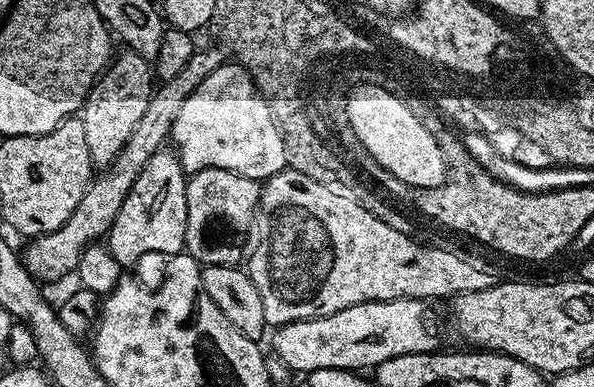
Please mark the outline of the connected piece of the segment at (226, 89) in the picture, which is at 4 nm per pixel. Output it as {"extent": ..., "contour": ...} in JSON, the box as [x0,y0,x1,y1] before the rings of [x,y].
{"extent":[168,61,286,181],"contour":[[[234,61],[223,63],[220,69],[216,69],[216,73],[209,75],[191,93],[188,101],[184,101],[184,105],[180,105],[180,113],[176,113],[176,119],[172,121],[168,139],[171,144],[175,143],[173,146],[176,148],[178,160],[183,171],[187,173],[215,167],[240,173],[249,179],[265,181],[286,167],[284,141],[278,126],[272,121],[272,113],[255,87],[250,74]]]}

